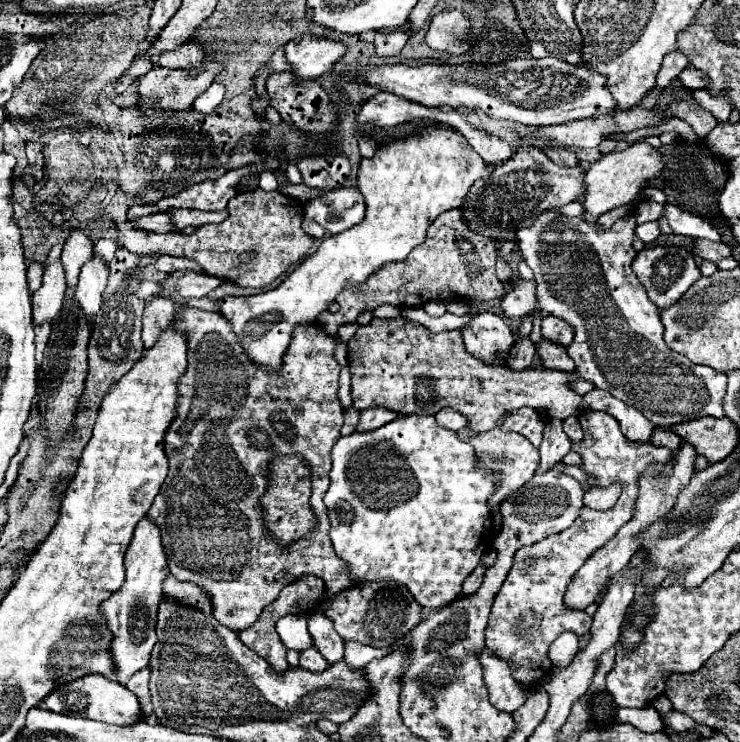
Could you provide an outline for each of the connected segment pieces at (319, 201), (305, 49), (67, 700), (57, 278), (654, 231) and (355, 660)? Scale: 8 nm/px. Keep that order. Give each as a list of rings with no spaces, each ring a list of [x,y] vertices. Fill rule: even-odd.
[[[357,187],[331,189],[305,205],[305,217],[337,235],[355,227],[365,217],[365,199]]]
[[[301,35],[285,45],[285,57],[291,63],[297,81],[315,79],[331,71],[333,63],[337,63],[345,51],[345,43],[315,35]]]
[[[89,675],[57,687],[57,691],[53,691],[49,697],[43,699],[41,707],[61,715],[83,715],[87,719],[113,723],[113,725],[135,725],[137,721],[141,721],[143,715],[135,693],[131,693],[127,687],[119,685],[117,681],[109,681],[101,675]]]
[[[55,259],[45,267],[43,273],[43,285],[39,291],[33,293],[33,323],[45,325],[55,319],[55,315],[61,311],[63,295],[65,295],[67,283],[65,283],[65,271],[61,259]]]
[[[647,221],[647,223],[641,223],[641,225],[637,225],[635,235],[637,235],[643,243],[653,243],[653,241],[661,235],[659,223],[657,223],[657,221]]]
[[[347,641],[345,643],[345,661],[351,665],[351,667],[365,667],[367,663],[371,663],[373,659],[379,659],[379,657],[385,657],[389,655],[395,647],[399,647],[403,641],[399,641],[397,645],[389,647],[389,649],[375,649],[375,647],[367,647],[367,645],[361,645],[357,641]]]

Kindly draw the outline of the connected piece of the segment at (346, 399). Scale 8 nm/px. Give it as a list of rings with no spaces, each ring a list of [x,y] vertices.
[[[341,369],[341,379],[339,379],[339,401],[345,409],[351,407],[351,389],[349,389],[349,381],[351,381],[351,373],[349,369]]]

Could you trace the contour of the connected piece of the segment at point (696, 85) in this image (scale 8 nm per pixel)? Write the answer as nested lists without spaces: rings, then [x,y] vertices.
[[[687,67],[687,69],[679,75],[679,81],[681,81],[687,89],[707,89],[707,87],[709,87],[707,73],[703,73],[703,71],[699,71],[699,69],[693,69],[693,67]]]

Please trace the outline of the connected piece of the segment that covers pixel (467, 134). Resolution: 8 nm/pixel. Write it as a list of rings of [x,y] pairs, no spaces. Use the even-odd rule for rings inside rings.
[[[453,115],[457,119],[451,119],[453,125],[457,125],[457,131],[463,133],[463,137],[469,141],[469,145],[491,165],[495,163],[503,163],[509,155],[512,155],[512,150],[509,144],[503,139],[499,139],[494,135],[481,131],[477,127],[473,127],[469,121],[465,121],[465,117]]]

